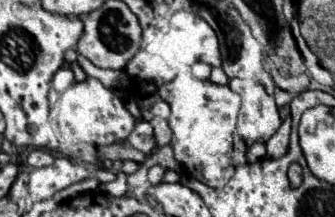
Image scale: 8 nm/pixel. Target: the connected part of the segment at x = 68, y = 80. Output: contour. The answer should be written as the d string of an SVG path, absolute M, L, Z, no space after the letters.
M60 69L60 71L54 75L52 87L54 87L58 93L62 93L62 91L66 91L72 83L74 83L74 75L72 75L72 71L70 71L70 69Z

